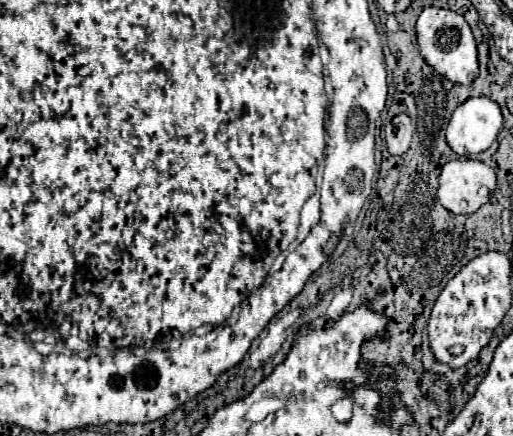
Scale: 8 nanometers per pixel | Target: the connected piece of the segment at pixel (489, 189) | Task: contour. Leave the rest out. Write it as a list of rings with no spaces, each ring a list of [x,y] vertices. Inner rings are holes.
[[[477,159],[445,163],[439,175],[437,199],[451,213],[475,213],[495,191],[495,171]]]

